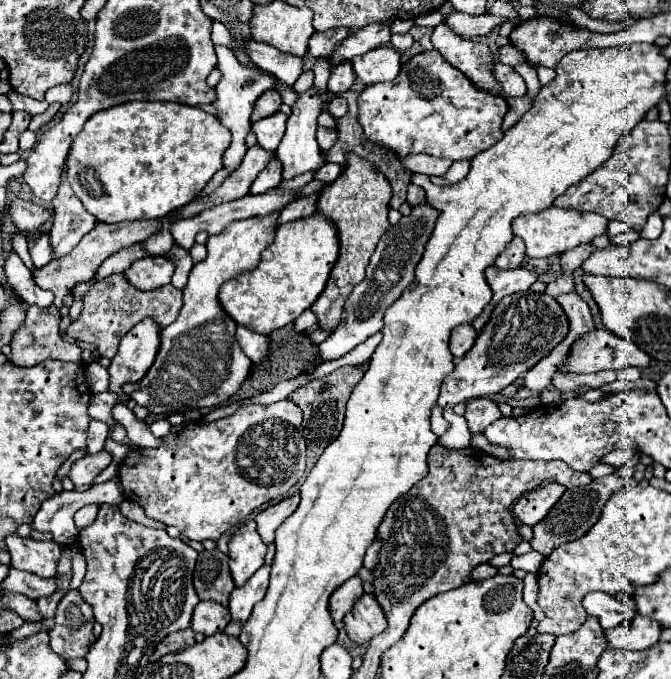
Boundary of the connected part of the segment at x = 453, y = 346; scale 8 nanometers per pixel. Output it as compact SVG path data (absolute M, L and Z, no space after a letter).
M461 324L461 326L457 326L455 330L451 330L449 350L451 350L451 354L455 356L455 360L463 358L463 354L473 346L475 338L477 338L477 332L473 330L471 324Z

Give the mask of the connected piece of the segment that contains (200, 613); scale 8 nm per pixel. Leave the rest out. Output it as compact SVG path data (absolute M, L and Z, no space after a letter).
M201 600L195 606L191 628L205 636L213 636L217 632L223 632L229 622L231 622L231 614L225 606L211 600Z

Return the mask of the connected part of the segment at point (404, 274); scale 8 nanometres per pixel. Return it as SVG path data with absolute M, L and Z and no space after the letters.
M427 202L413 206L409 216L401 216L401 220L391 226L377 242L375 254L369 260L367 274L363 282L359 282L353 292L349 294L343 310L343 318L335 332L319 344L319 354L323 354L323 362L337 360L345 356L349 350L353 350L357 344L365 342L369 336L383 330L383 314L385 310L401 296L401 292L413 282L415 278L415 266L419 264L425 244L435 228L435 220L439 218L439 212L429 206Z

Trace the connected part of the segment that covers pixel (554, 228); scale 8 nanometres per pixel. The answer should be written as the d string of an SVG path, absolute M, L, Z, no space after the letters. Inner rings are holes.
M547 208L541 214L523 216L513 222L513 234L525 242L525 254L529 258L549 258L559 256L579 244L589 244L593 238L607 232L607 220L595 212L575 212L563 208Z

